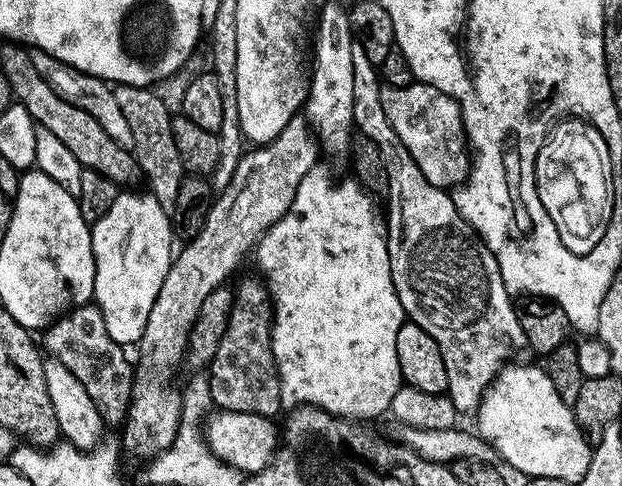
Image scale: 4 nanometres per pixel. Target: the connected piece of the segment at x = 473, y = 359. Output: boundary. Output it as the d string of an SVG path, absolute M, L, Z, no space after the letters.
M354 43L351 50L351 66L355 73L355 98L353 99L353 123L360 135L371 138L375 146L384 154L389 179L389 220L387 216L387 239L389 242L389 281L399 294L406 317L417 324L439 346L443 354L443 366L447 370L448 398L454 404L458 415L472 415L485 397L485 391L491 383L491 374L496 374L514 359L520 348L526 347L523 326L519 326L514 297L506 290L495 254L482 244L477 231L465 221L457 209L457 201L446 189L431 186L423 178L423 170L415 166L415 158L407 154L407 146L399 142L399 134L387 122L387 113L383 111L381 90L383 81L378 65L367 58L367 50Z

